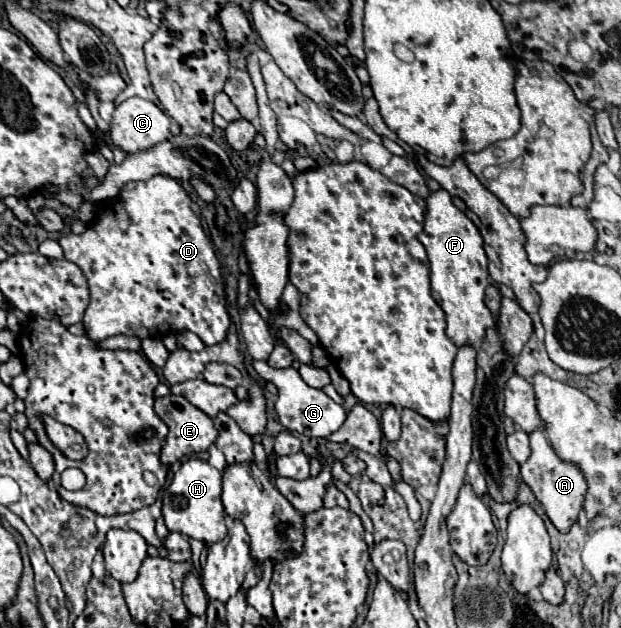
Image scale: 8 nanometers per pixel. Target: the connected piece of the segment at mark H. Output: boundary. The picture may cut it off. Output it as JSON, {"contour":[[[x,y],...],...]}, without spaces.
{"contour":[[[199,458],[183,462],[163,492],[163,518],[169,532],[185,534],[205,542],[207,546],[223,540],[227,534],[227,524],[221,504],[221,474]]]}

